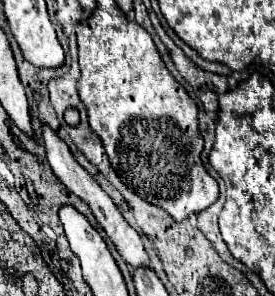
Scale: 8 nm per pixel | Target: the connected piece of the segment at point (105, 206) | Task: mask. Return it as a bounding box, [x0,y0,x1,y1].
[42,126,150,270]

